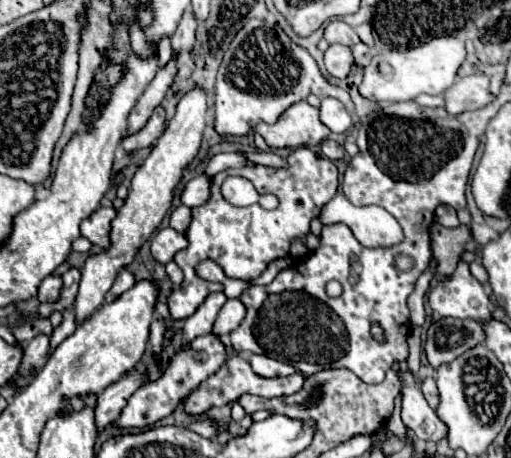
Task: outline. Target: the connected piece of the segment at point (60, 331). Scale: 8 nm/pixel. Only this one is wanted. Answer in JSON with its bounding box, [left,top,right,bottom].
[49,311,77,351]

